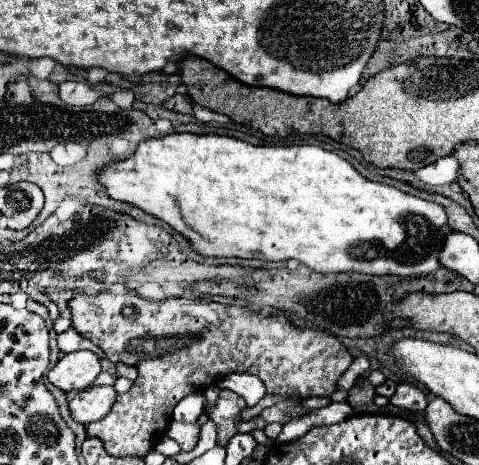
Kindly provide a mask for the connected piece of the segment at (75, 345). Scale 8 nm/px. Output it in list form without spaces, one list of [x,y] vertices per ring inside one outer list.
[[[67,329],[67,331],[59,333],[57,335],[57,347],[59,347],[61,353],[73,353],[73,351],[81,351],[81,349],[87,349],[87,351],[93,351],[93,353],[101,351],[89,339],[85,339],[83,335],[79,335],[75,329]]]

